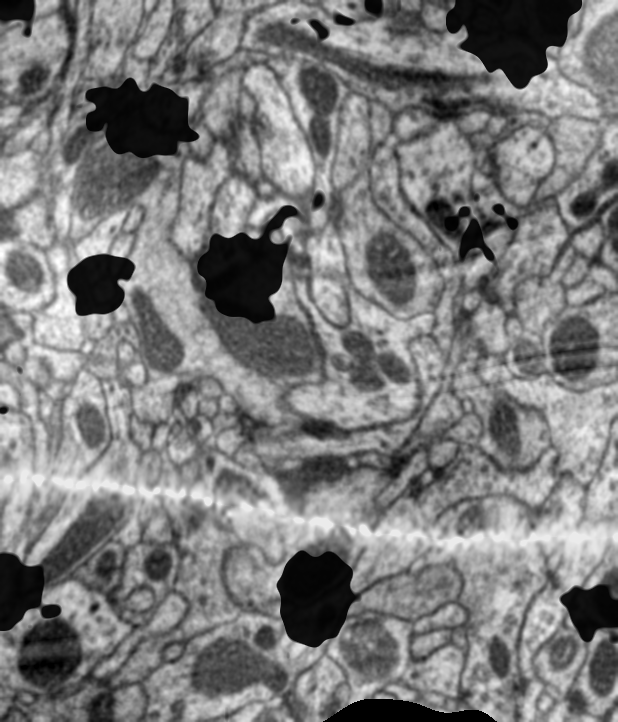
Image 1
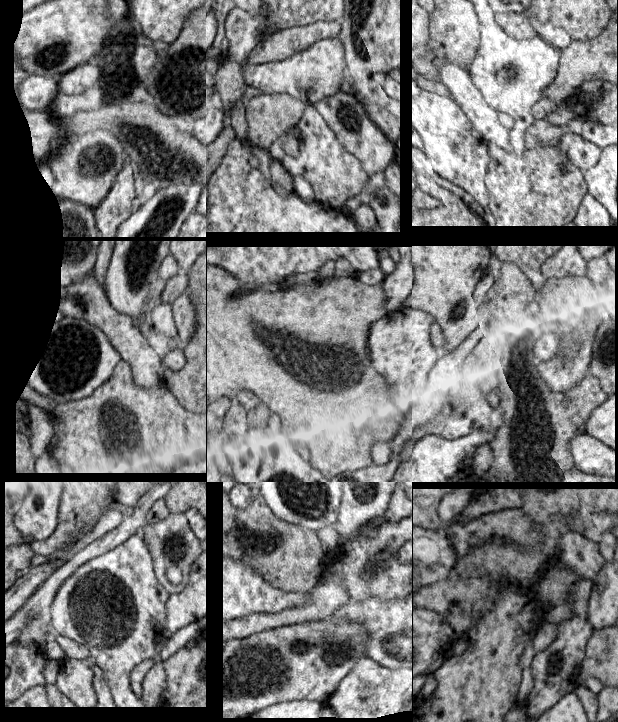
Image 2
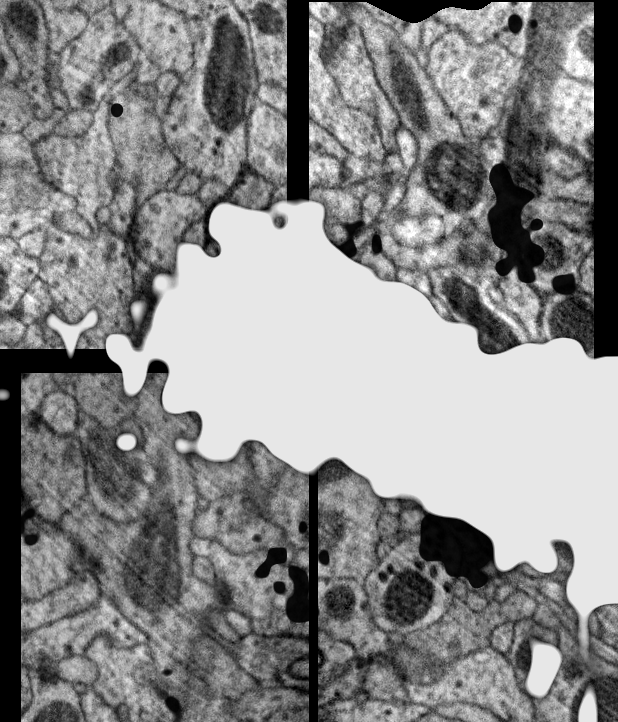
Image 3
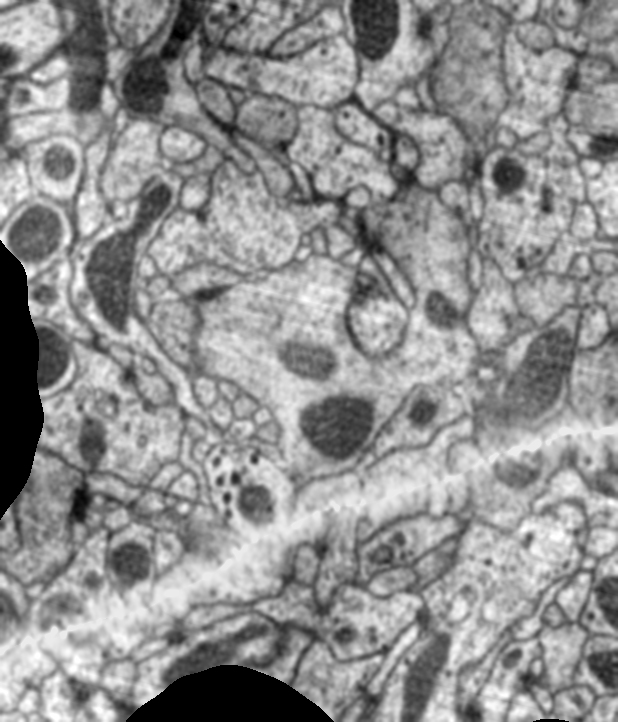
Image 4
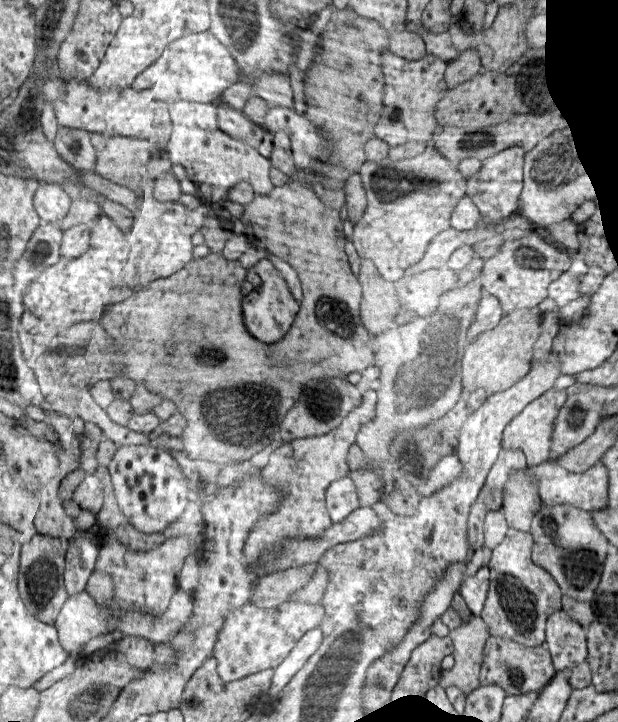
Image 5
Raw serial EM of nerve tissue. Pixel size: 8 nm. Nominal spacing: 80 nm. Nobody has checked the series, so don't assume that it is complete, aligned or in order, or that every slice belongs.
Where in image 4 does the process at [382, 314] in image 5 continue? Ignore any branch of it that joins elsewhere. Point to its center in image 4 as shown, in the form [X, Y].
[488, 318]

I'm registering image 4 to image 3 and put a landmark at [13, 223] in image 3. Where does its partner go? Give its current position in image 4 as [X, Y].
[607, 143]

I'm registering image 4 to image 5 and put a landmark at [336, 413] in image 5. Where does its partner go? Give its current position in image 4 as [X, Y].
[431, 424]

